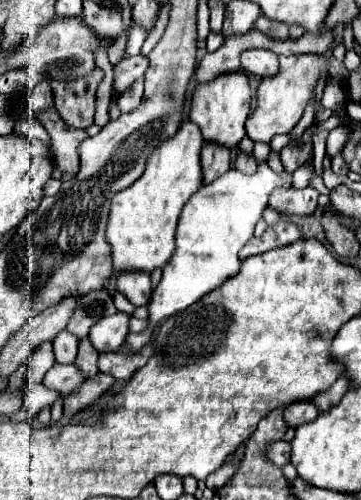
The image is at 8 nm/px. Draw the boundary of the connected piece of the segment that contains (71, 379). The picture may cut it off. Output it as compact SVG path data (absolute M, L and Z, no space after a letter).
M54 364L42 384L46 388L52 388L52 390L58 390L62 394L62 398L66 398L72 390L76 390L76 386L80 386L84 382L84 376L80 374L80 370L74 366L74 364Z

